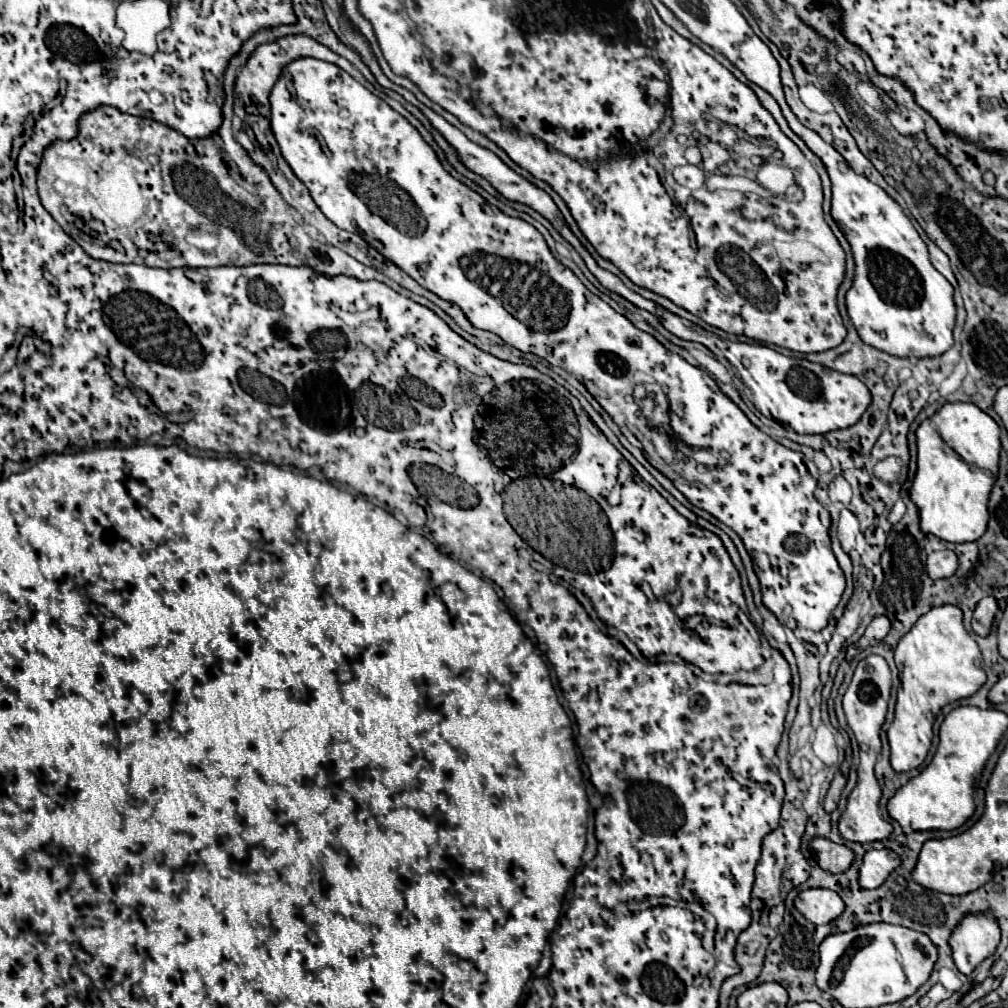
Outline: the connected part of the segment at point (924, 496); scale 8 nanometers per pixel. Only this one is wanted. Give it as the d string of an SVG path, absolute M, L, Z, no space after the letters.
M949 402L941 406L931 418L923 420L915 432L917 436L917 472L909 488L909 496L919 508L921 530L945 542L973 542L979 540L987 528L989 512L987 500L999 468L999 426L997 422L971 402Z

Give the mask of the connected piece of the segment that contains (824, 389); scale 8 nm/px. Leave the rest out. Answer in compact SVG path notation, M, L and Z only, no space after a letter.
M663 308L663 326L673 332L677 338L699 342L707 346L715 356L723 356L729 360L733 368L739 368L737 376L745 382L745 386L753 392L755 408L785 426L791 426L797 434L827 434L831 430L853 426L871 402L871 394L867 386L851 376L837 370L831 370L821 364L813 364L805 358L789 358L775 352L769 346L760 343L747 344L739 341L726 341L713 332L703 330L701 326L671 314Z

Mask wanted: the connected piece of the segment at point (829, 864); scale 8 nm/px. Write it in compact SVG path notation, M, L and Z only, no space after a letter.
M813 838L809 844L811 856L813 860L827 872L845 872L851 862L853 862L853 852L843 846L843 844L835 844L827 838Z

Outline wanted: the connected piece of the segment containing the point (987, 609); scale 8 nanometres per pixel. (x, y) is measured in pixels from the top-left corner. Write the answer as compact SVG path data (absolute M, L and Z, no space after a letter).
M987 596L987 598L979 600L979 604L973 612L973 630L979 636L987 636L987 632L991 630L995 612L997 612L997 600L993 596Z

